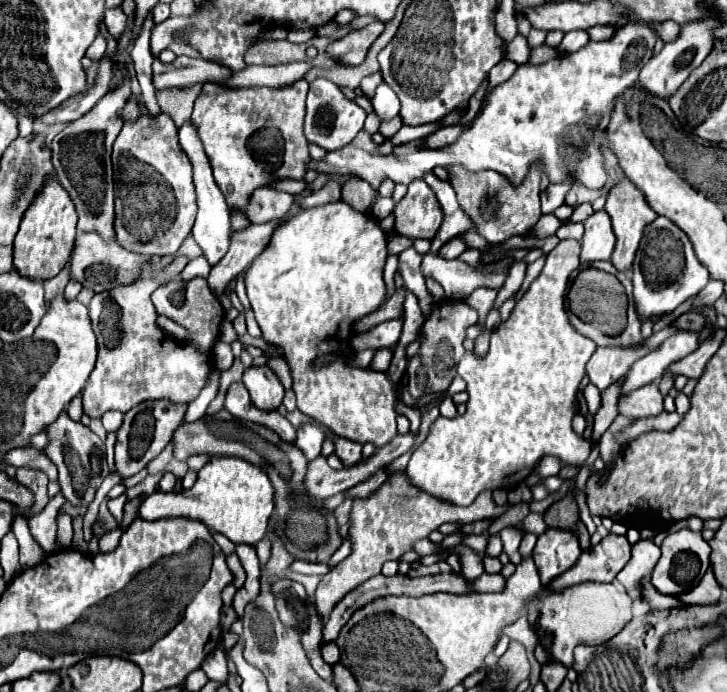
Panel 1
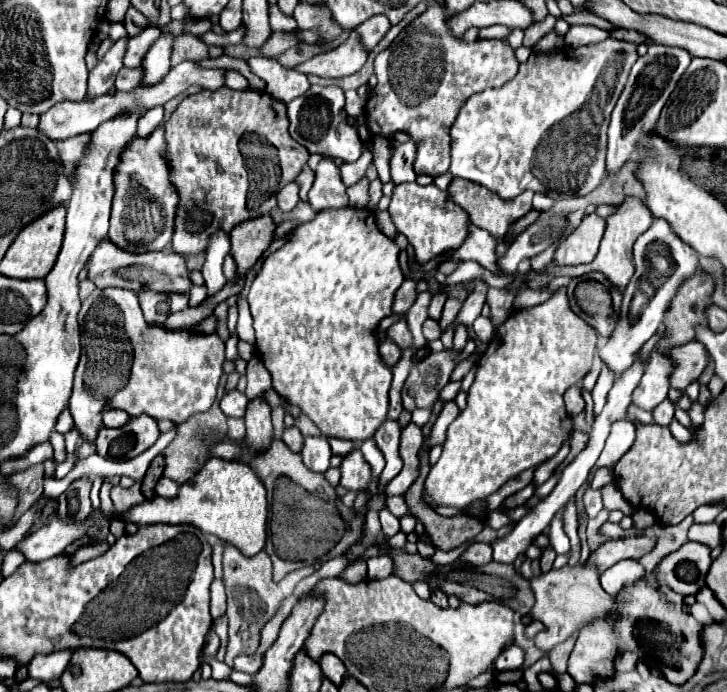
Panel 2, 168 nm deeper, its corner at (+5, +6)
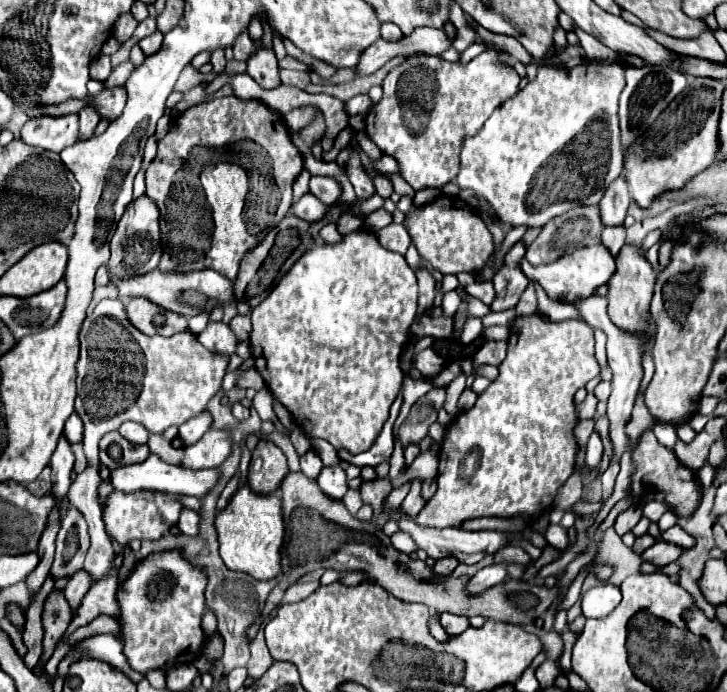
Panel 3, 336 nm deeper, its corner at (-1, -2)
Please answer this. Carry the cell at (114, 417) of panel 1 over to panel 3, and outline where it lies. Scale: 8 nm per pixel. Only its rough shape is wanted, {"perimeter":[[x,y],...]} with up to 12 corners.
{"perimeter":[[138,422],[118,432],[132,444],[146,444],[150,432]]}

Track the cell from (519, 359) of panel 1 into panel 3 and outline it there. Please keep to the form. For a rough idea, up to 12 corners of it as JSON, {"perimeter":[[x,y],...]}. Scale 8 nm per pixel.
{"perimeter":[[518,316],[500,376],[446,428],[422,528],[552,508],[580,320]]}

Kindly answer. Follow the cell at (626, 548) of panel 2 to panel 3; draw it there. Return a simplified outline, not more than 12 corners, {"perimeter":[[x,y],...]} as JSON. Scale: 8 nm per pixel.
{"perimeter":[[660,540],[642,554],[642,560],[662,568],[678,560],[684,548]]}

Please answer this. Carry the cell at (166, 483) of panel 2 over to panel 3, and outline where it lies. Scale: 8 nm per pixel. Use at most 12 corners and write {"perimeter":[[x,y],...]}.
{"perimeter":[[184,508],[178,528],[198,536],[198,514]]}

